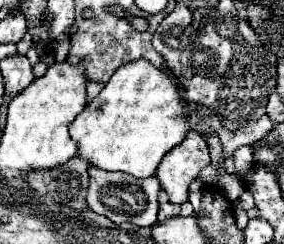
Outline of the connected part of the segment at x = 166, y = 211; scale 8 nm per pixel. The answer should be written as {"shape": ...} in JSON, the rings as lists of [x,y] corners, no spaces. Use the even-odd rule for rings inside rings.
{"shape":[[[161,191],[159,193],[159,221],[167,221],[171,215],[173,217],[179,215],[179,207],[177,205],[171,205],[169,199],[167,199],[167,193]]]}

